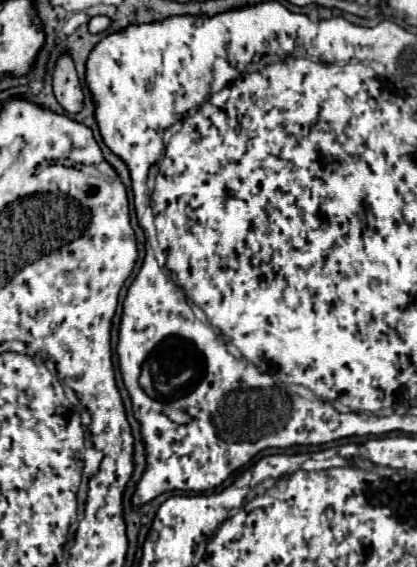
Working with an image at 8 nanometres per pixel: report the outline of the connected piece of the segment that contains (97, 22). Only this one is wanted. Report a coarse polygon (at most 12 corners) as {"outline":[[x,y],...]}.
{"outline":[[96,16],[89,21],[92,34],[104,32],[111,25],[106,16]]}

